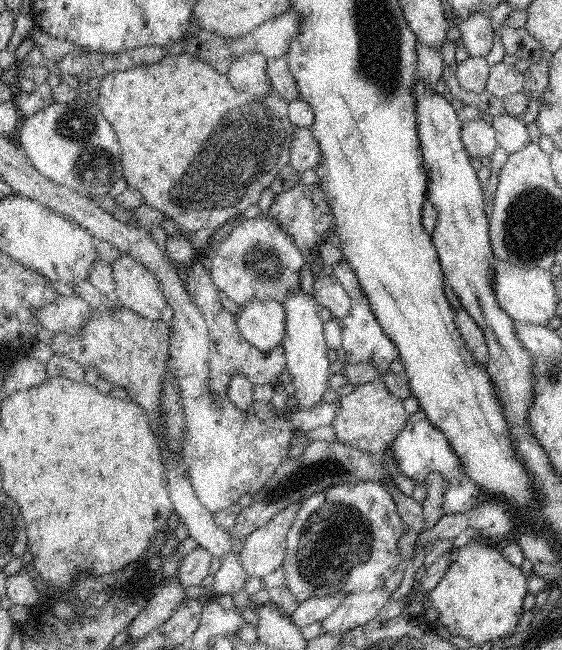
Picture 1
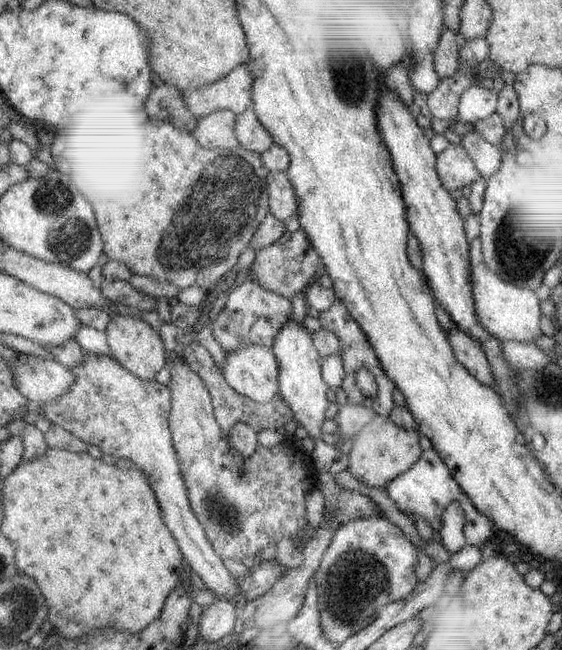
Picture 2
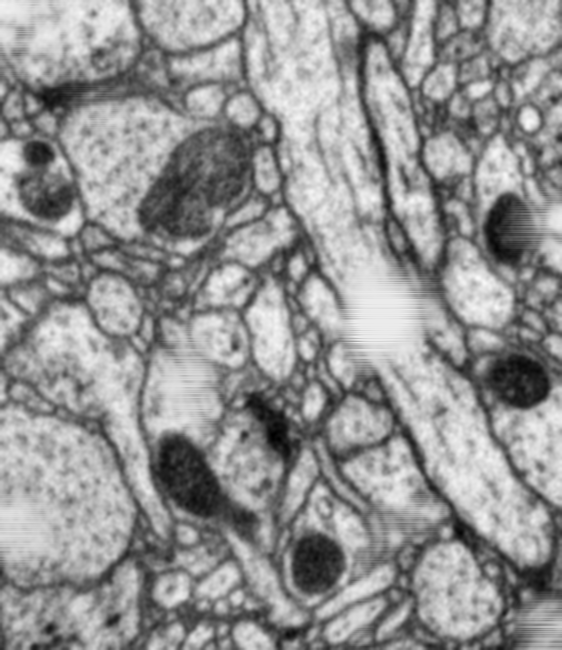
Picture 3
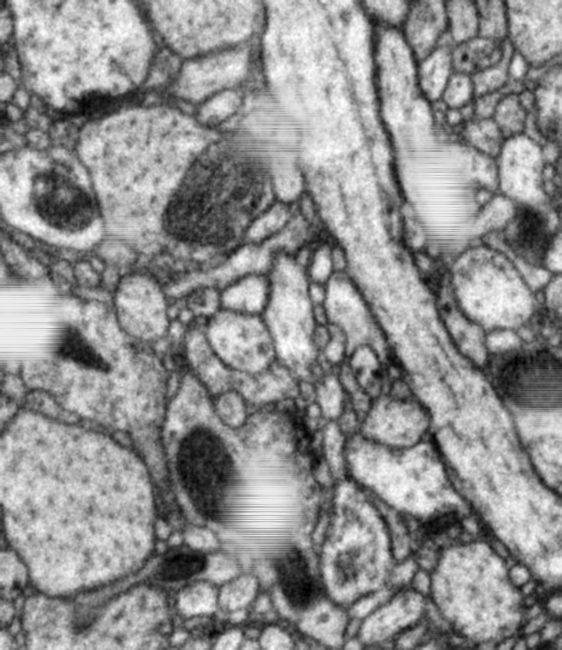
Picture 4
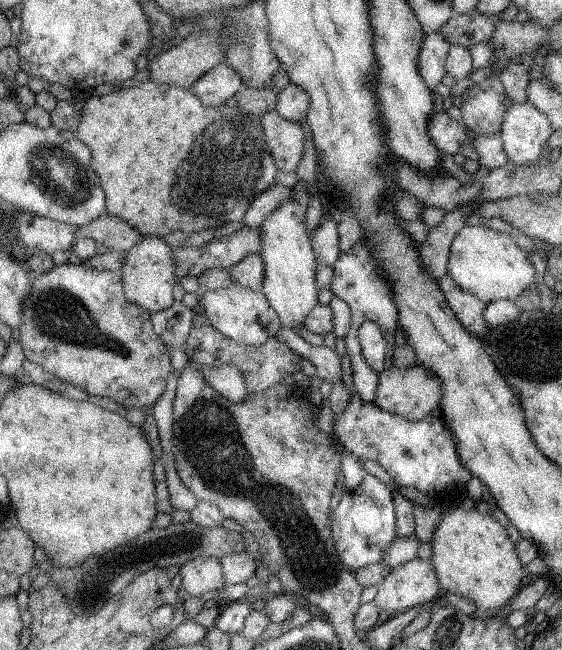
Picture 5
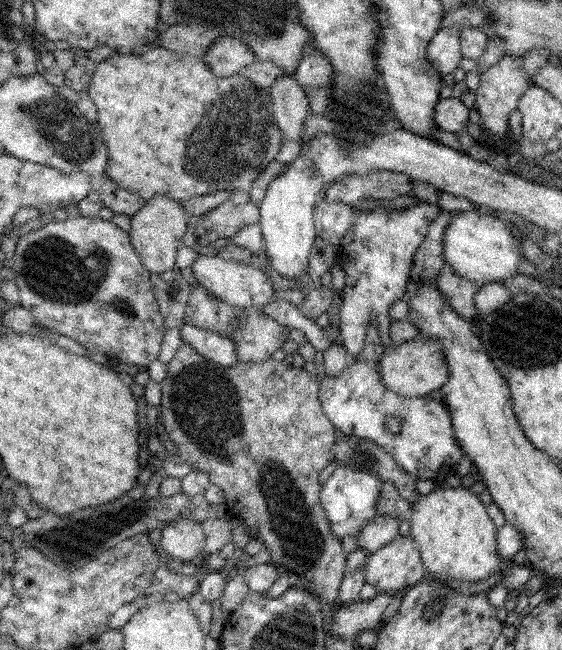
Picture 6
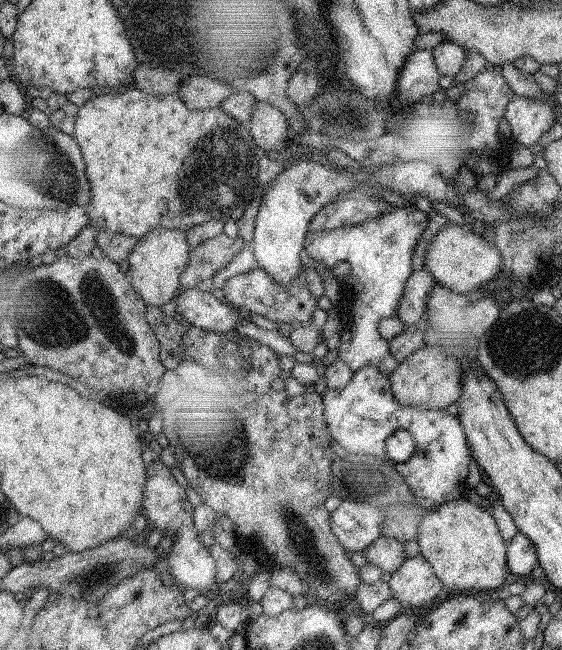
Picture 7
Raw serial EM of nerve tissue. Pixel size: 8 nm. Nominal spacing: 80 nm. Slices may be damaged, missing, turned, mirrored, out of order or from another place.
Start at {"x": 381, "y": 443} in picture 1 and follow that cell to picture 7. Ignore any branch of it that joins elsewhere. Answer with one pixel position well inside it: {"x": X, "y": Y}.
{"x": 429, "y": 378}

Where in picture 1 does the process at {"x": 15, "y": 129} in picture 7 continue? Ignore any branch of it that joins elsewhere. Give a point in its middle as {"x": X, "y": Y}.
{"x": 72, "y": 144}

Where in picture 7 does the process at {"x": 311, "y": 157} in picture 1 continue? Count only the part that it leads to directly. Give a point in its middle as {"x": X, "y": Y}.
{"x": 269, "y": 127}

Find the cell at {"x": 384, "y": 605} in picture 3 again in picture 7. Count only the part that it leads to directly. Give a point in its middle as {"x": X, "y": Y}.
{"x": 413, "y": 585}

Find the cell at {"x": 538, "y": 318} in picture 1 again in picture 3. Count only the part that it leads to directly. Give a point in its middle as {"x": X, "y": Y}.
{"x": 466, "y": 286}

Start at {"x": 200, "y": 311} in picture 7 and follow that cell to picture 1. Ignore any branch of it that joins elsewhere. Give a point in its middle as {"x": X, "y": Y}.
{"x": 263, "y": 323}

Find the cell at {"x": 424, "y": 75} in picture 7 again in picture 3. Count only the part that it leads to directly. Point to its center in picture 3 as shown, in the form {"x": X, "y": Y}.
{"x": 418, "y": 58}

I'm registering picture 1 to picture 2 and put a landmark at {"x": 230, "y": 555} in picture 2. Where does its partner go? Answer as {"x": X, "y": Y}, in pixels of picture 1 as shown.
{"x": 211, "y": 498}

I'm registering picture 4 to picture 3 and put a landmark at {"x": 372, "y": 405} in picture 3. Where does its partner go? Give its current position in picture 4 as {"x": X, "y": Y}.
{"x": 398, "y": 412}

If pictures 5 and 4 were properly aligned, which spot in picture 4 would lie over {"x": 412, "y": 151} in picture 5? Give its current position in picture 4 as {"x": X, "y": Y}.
{"x": 407, "y": 177}

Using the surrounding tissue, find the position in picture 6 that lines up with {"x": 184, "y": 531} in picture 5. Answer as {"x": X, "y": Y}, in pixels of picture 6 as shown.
{"x": 172, "y": 496}

